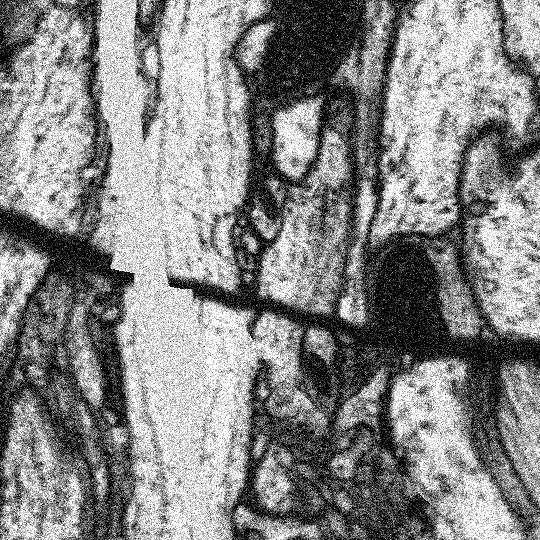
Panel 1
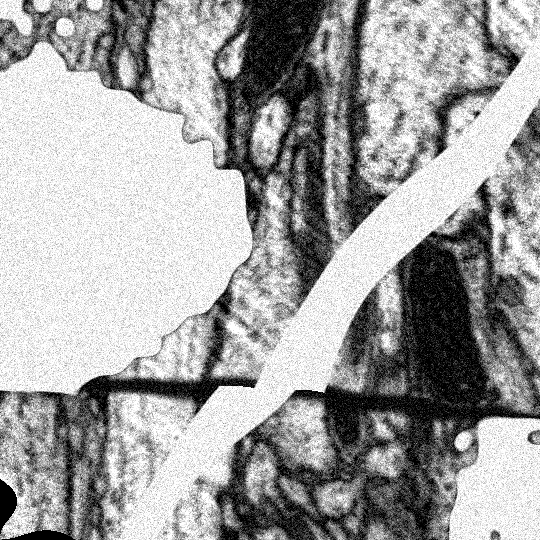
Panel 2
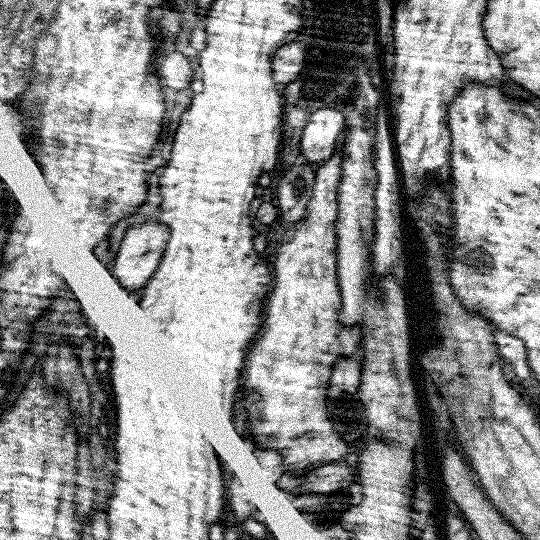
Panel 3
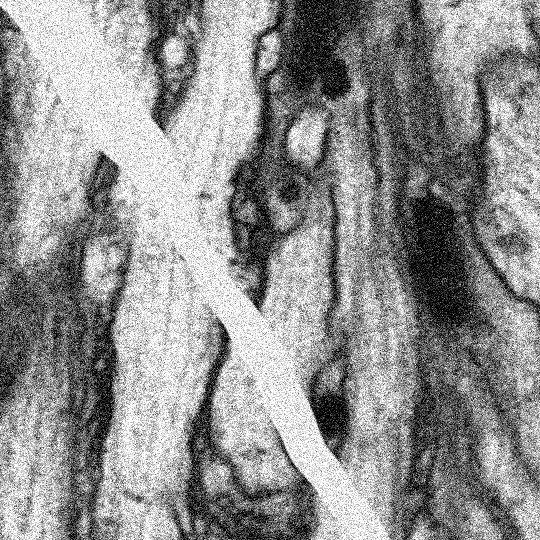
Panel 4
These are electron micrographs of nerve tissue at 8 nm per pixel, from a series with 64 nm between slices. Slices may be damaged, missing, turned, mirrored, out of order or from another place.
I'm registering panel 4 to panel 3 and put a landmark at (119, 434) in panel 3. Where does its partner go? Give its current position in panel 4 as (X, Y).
(107, 433)

